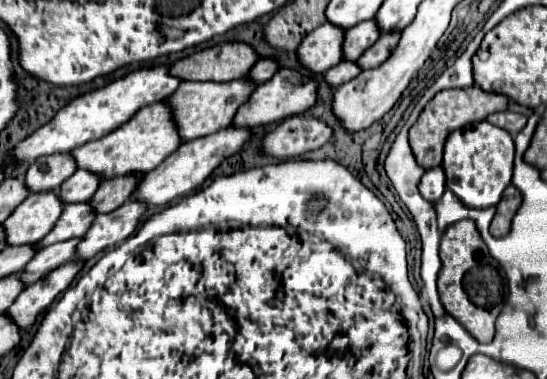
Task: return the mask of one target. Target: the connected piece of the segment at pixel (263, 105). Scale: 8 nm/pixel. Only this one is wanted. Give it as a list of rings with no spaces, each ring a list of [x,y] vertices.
[[[279,70],[269,82],[257,86],[253,90],[253,94],[249,96],[249,100],[241,106],[241,110],[237,110],[231,126],[237,126],[237,128],[253,128],[253,126],[265,126],[265,124],[273,124],[273,122],[281,122],[289,116],[295,116],[295,114],[301,114],[305,110],[309,110],[315,100],[317,100],[317,86],[315,82],[307,80],[307,82],[299,82],[297,86],[291,86],[289,80],[287,80],[287,74],[291,74],[289,70]]]

